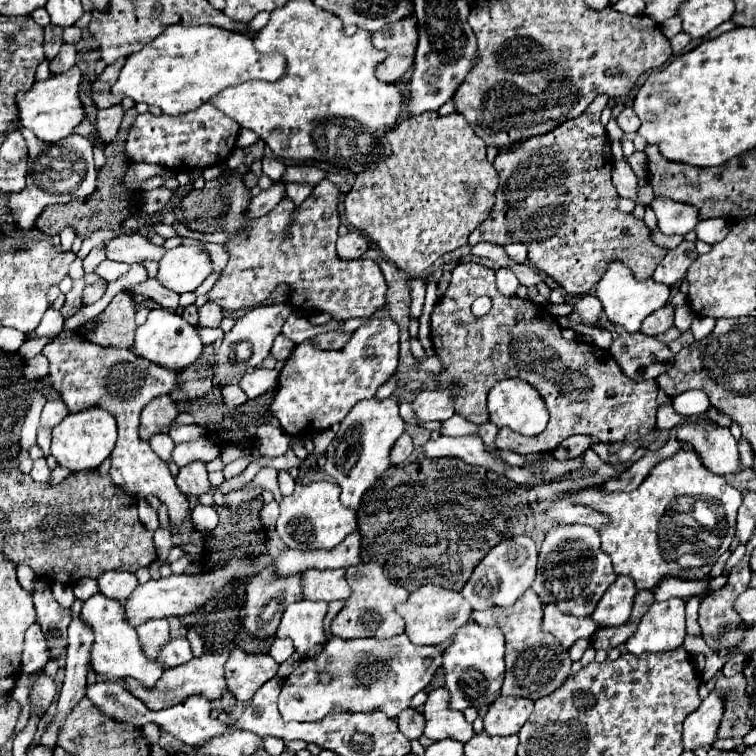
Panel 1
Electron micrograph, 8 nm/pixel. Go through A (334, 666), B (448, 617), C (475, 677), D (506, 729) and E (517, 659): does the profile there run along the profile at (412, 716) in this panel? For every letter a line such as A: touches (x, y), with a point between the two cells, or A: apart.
A: touches (402, 711)
B: apart
C: apart
D: apart
E: apart

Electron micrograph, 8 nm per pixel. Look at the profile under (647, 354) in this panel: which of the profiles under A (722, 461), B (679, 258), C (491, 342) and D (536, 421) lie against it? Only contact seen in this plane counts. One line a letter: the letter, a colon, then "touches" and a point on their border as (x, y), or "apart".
A: apart
B: apart
C: touches (626, 373)
D: apart

